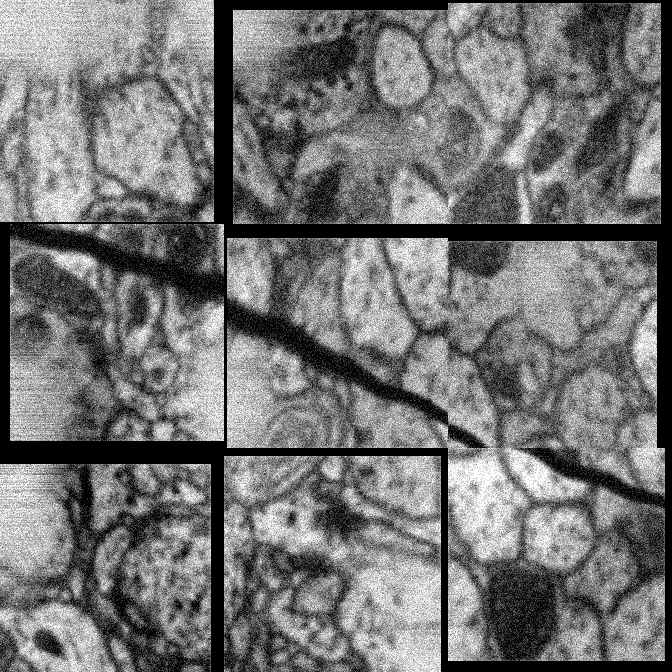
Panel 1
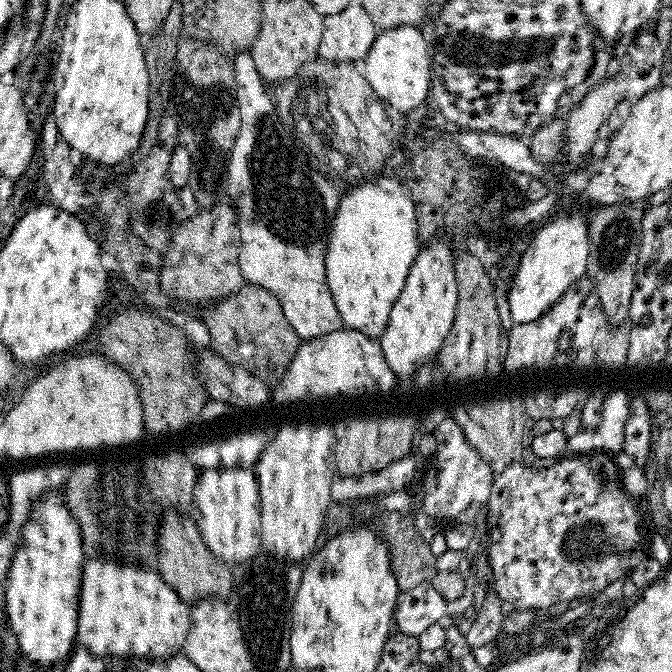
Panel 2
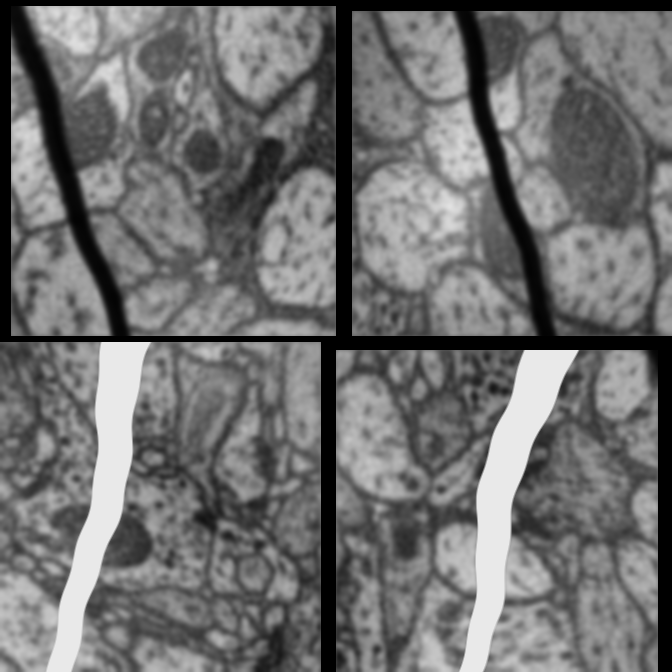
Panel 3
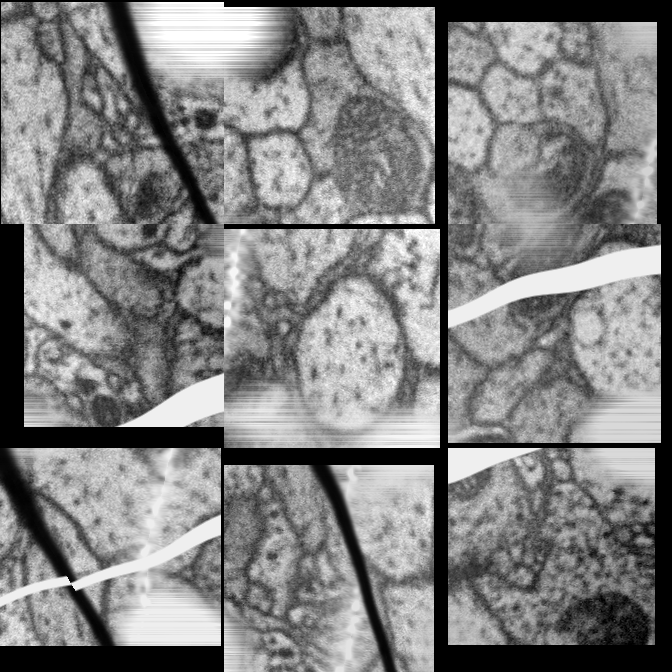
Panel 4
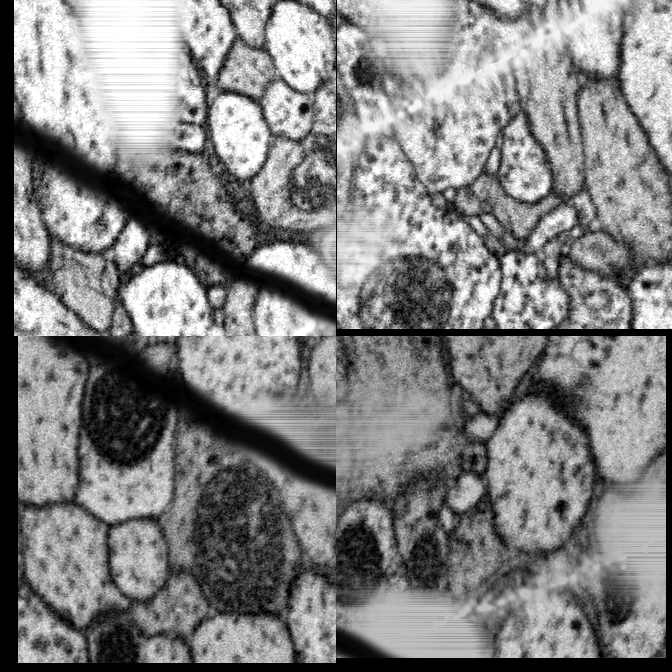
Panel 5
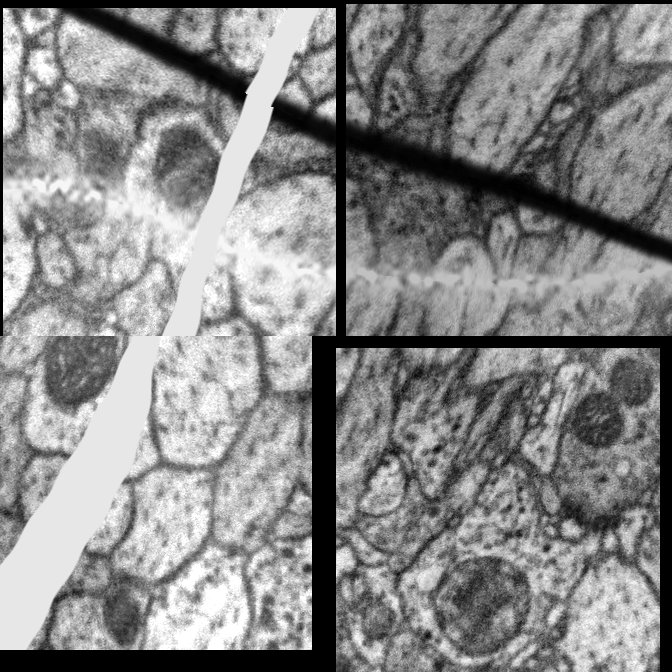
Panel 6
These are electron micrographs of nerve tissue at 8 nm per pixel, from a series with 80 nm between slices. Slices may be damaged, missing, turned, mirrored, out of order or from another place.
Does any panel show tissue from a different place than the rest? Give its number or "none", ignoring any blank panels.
none

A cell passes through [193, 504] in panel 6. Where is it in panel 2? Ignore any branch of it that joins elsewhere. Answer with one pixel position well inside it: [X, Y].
[295, 487]

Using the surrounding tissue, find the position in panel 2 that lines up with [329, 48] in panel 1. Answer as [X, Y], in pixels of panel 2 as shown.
[477, 42]

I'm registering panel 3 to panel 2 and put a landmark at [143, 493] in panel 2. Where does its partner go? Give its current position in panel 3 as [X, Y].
[566, 132]

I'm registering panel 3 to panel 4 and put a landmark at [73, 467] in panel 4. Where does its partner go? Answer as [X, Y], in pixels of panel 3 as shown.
[30, 159]

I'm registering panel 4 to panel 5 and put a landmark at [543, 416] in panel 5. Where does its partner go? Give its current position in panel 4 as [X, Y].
[351, 324]

